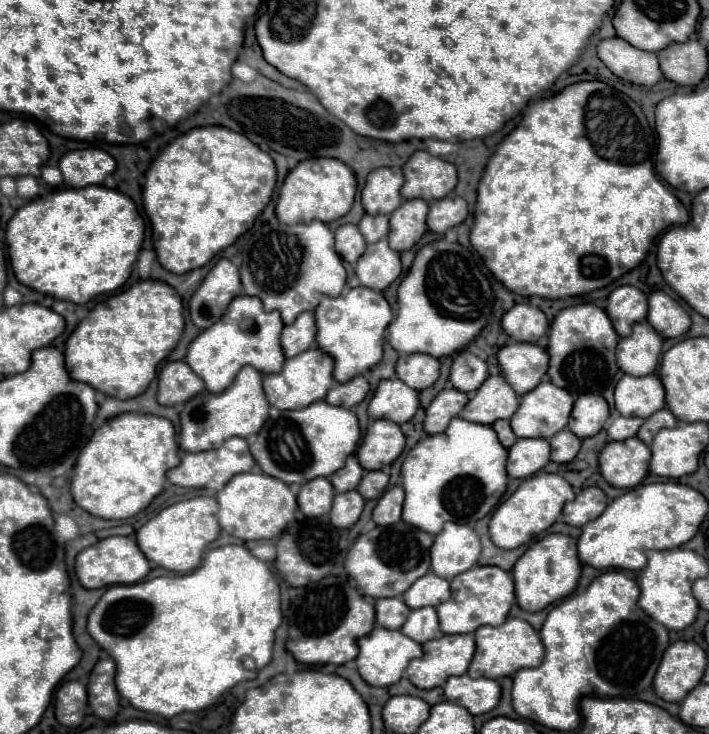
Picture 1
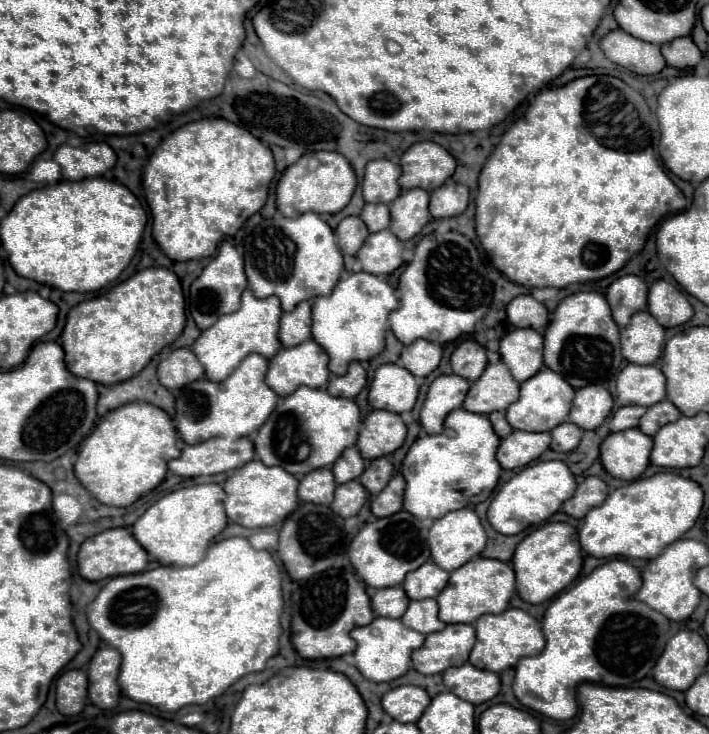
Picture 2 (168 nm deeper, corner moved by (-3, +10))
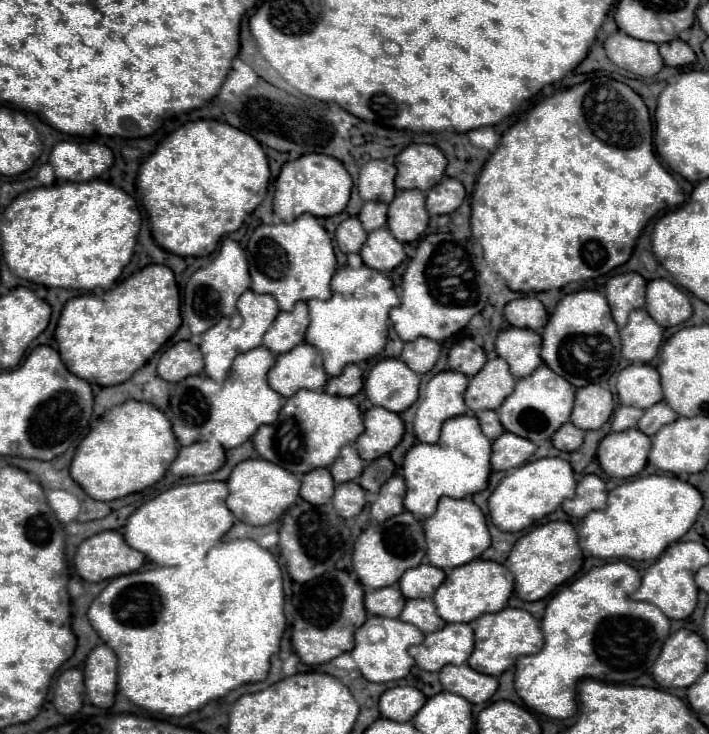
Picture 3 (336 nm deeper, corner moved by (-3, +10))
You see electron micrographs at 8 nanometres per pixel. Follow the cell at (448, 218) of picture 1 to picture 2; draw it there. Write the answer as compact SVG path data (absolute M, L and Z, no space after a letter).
M449 180L435 192L431 192L429 212L433 218L447 218L447 216L459 216L467 210L469 204L469 190L463 184L457 184Z

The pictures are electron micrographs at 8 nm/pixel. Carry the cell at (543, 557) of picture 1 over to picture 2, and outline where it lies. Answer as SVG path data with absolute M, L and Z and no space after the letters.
M549 522L549 524L543 524L543 526L541 526L541 528L537 528L537 530L535 530L535 532L531 532L531 534L529 534L529 536L525 536L525 540L523 540L523 542L521 542L521 544L519 544L519 546L517 546L517 550L515 550L515 556L513 556L513 568L515 568L516 591L518 593L518 595L521 596L521 598L523 598L523 600L525 600L525 602L529 602L529 604L541 604L541 602L545 602L545 600L549 600L549 598L553 598L553 596L555 596L555 594L559 594L559 592L562 592L563 590L565 590L565 588L567 588L567 586L569 586L571 583L573 583L574 581L576 581L582 577L582 576L580 576L580 572L582 569L582 565L583 565L585 556L590 556L590 555L585 555L583 553L583 550L581 550L581 546L579 546L579 538L577 538L577 530L575 530L575 528L573 528L573 526L569 526L569 524L563 524L563 522Z

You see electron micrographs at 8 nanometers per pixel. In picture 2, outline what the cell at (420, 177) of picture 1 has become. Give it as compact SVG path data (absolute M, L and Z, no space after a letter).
M417 142L401 156L403 174L399 186L403 190L423 188L433 192L443 186L455 172L455 158L435 142Z

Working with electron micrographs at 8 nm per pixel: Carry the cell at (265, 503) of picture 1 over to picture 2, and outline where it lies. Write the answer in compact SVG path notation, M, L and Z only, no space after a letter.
M251 460L245 466L237 468L223 484L223 490L227 494L225 498L225 512L227 518L239 526L245 528L267 528L277 526L283 522L299 504L297 498L297 478L283 472L283 468L265 466L259 460Z

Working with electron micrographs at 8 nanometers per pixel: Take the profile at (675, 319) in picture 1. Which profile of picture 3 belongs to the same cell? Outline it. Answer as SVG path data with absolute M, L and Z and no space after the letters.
M659 278L647 284L645 310L657 324L669 328L685 322L691 316L691 302L675 284Z

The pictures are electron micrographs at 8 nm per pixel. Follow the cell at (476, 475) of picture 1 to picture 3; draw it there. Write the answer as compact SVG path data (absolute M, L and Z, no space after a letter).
M455 416L443 424L441 438L437 444L415 444L403 462L403 478L407 484L405 510L413 514L431 516L437 508L441 496L449 498L469 498L475 492L487 488L491 474L491 440L487 440L479 428L479 420L473 416Z

